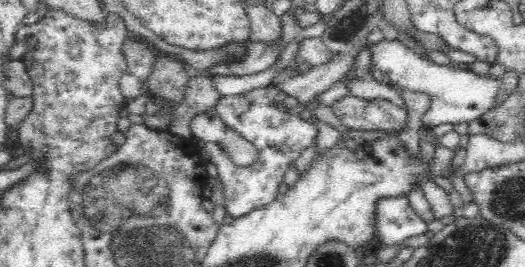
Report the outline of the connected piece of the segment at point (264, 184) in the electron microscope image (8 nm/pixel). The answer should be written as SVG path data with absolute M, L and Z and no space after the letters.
M261 87L240 95L223 96L217 101L214 111L229 129L235 130L235 133L259 149L259 158L253 164L235 165L223 151L222 146L215 142L204 142L202 146L198 142L196 144L197 150L205 149L209 152L210 162L217 167L217 178L224 186L223 205L227 209L227 214L235 219L277 199L279 196L277 190L285 178L287 168L294 164L303 150L318 141L318 130L313 122L301 118L298 112L281 111L275 105L263 104L263 92L265 90Z

